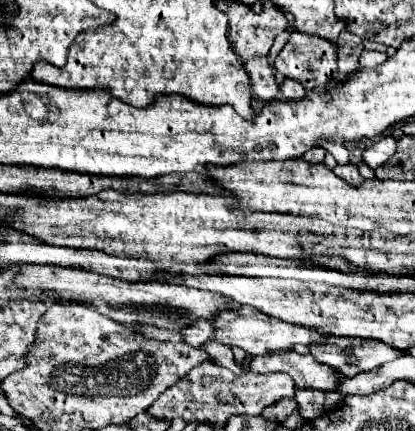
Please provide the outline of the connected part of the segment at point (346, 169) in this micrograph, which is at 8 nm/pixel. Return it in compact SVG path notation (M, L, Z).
M348 162L348 164L338 164L338 166L334 168L334 174L340 176L342 180L350 182L350 184L356 184L356 186L358 186L358 182L362 182L362 176L360 176L358 168L356 168L352 162Z

